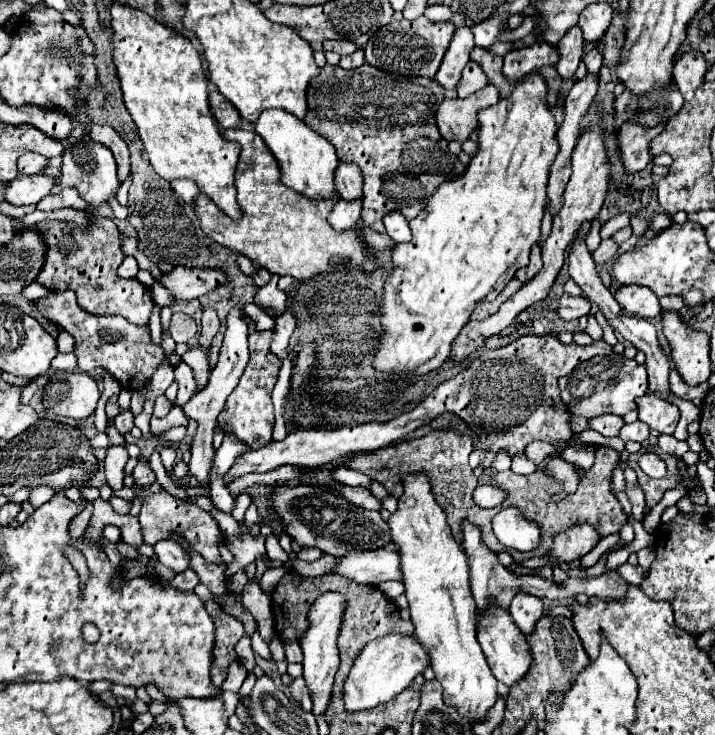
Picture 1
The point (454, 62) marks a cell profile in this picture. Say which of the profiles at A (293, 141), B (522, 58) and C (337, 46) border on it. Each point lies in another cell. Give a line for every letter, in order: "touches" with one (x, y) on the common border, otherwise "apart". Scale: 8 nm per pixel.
A: apart
B: apart
C: apart

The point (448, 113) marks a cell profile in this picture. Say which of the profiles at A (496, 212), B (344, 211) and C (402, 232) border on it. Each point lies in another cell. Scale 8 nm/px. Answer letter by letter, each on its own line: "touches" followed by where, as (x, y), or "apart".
A: touches (483, 109)
B: apart
C: apart

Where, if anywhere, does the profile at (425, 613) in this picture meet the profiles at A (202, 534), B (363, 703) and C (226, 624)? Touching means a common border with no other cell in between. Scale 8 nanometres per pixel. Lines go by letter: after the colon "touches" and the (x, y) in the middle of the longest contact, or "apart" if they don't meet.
A: apart
B: touches (423, 648)
C: apart

